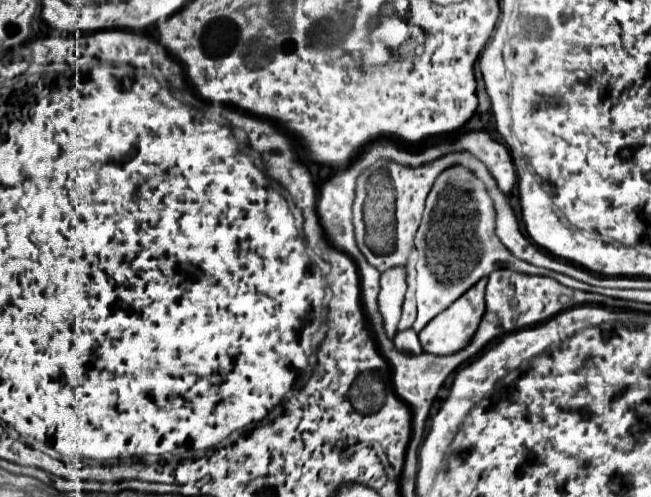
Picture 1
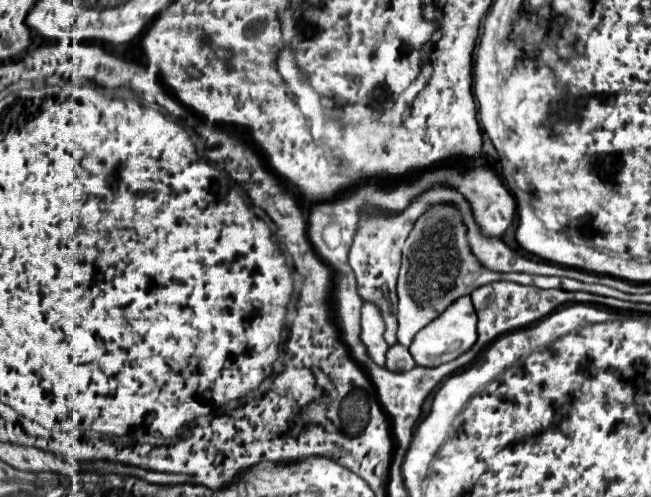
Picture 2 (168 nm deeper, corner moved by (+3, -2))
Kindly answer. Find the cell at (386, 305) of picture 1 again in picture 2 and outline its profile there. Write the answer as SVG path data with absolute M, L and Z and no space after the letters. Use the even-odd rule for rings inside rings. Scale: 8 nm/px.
M364 302L362 308L362 342L368 348L368 354L374 358L376 364L384 366L388 344L384 340L384 318L380 308L374 302Z

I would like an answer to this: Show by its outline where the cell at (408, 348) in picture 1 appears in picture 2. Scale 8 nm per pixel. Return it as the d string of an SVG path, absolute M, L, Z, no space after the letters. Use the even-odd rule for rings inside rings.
M402 344L390 346L390 350L386 354L386 368L388 370L400 372L400 370L410 370L412 366L416 366L416 362L412 360L408 346L402 346Z

